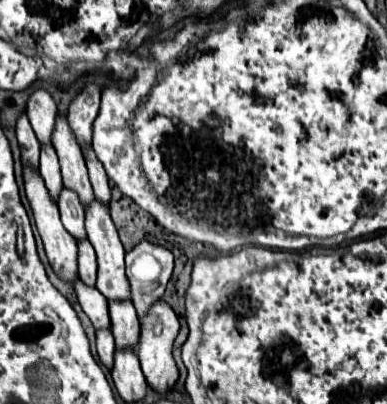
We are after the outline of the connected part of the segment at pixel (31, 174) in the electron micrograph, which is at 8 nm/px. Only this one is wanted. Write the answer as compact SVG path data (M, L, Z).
M23 166L23 182L25 182L25 196L29 200L29 206L31 206L31 212L33 212L33 218L35 218L35 226L41 234L43 244L45 244L47 258L49 258L57 276L61 276L67 282L73 282L77 278L77 242L63 228L63 224L59 220L57 204L55 204L55 200L51 200L51 194L49 194L39 170L35 170L33 166Z

